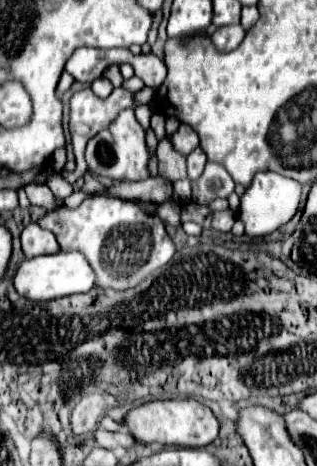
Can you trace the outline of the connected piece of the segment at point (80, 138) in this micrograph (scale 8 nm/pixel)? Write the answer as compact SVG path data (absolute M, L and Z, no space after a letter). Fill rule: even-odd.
M85 87L71 97L69 107L71 107L69 109L71 145L77 159L79 177L83 177L83 173L87 171L83 157L87 141L95 137L101 129L105 129L121 109L135 107L135 93L121 87L121 89L113 89L113 93L107 99L99 99L97 95L93 95L89 87Z

